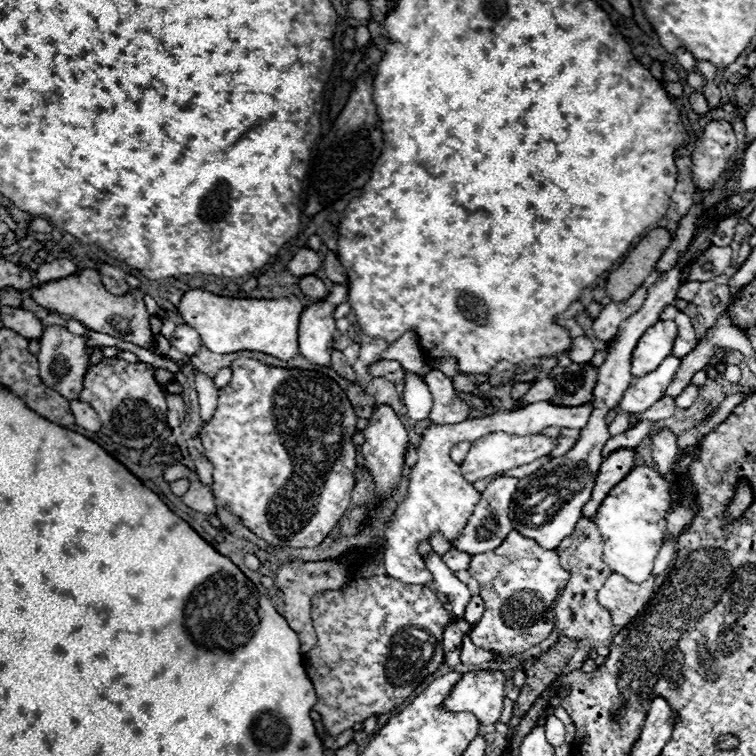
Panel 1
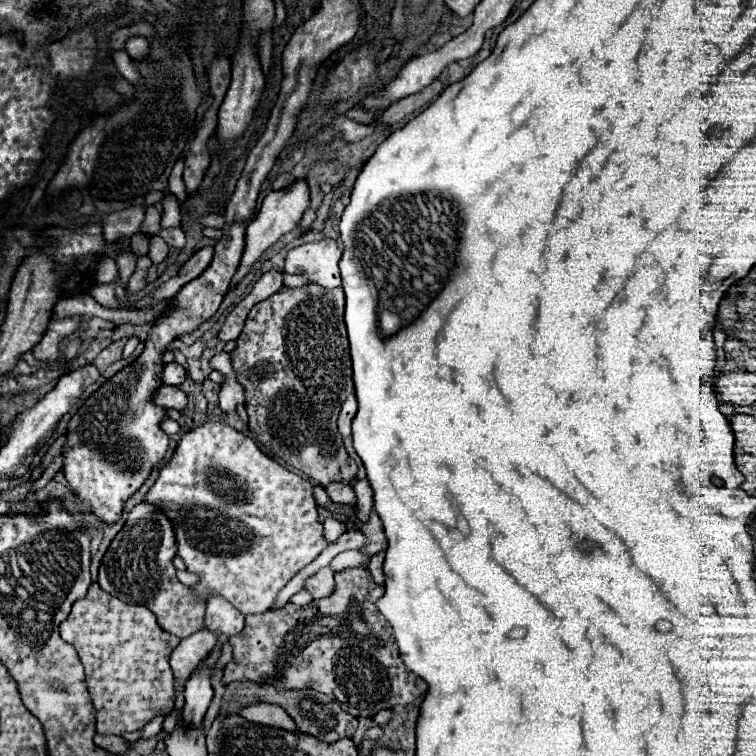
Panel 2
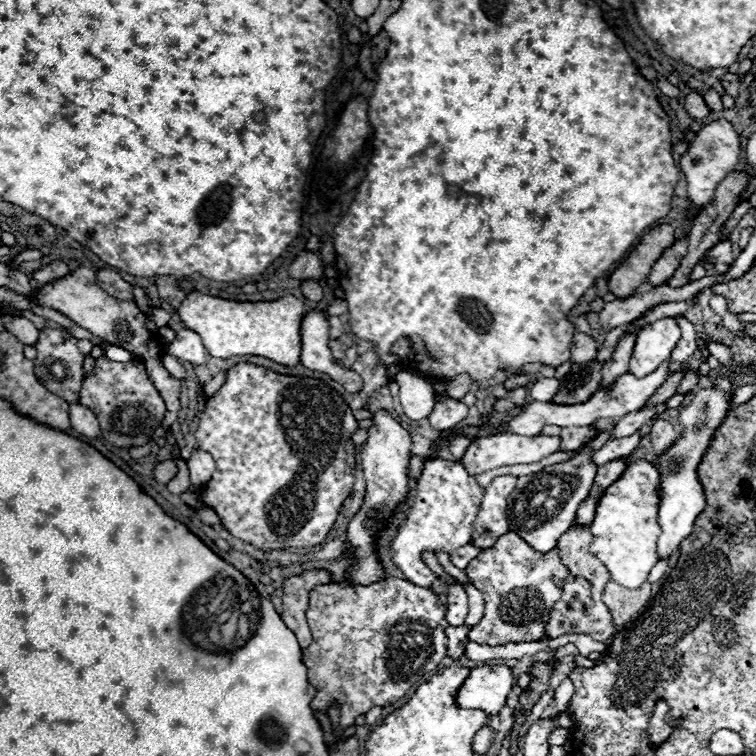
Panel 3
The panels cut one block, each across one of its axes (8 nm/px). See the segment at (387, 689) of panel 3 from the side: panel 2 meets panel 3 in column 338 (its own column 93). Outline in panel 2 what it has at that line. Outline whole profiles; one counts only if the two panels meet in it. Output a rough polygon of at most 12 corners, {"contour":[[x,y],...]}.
{"contour":[[94,582],[60,636],[96,732],[172,712],[180,638]]}

